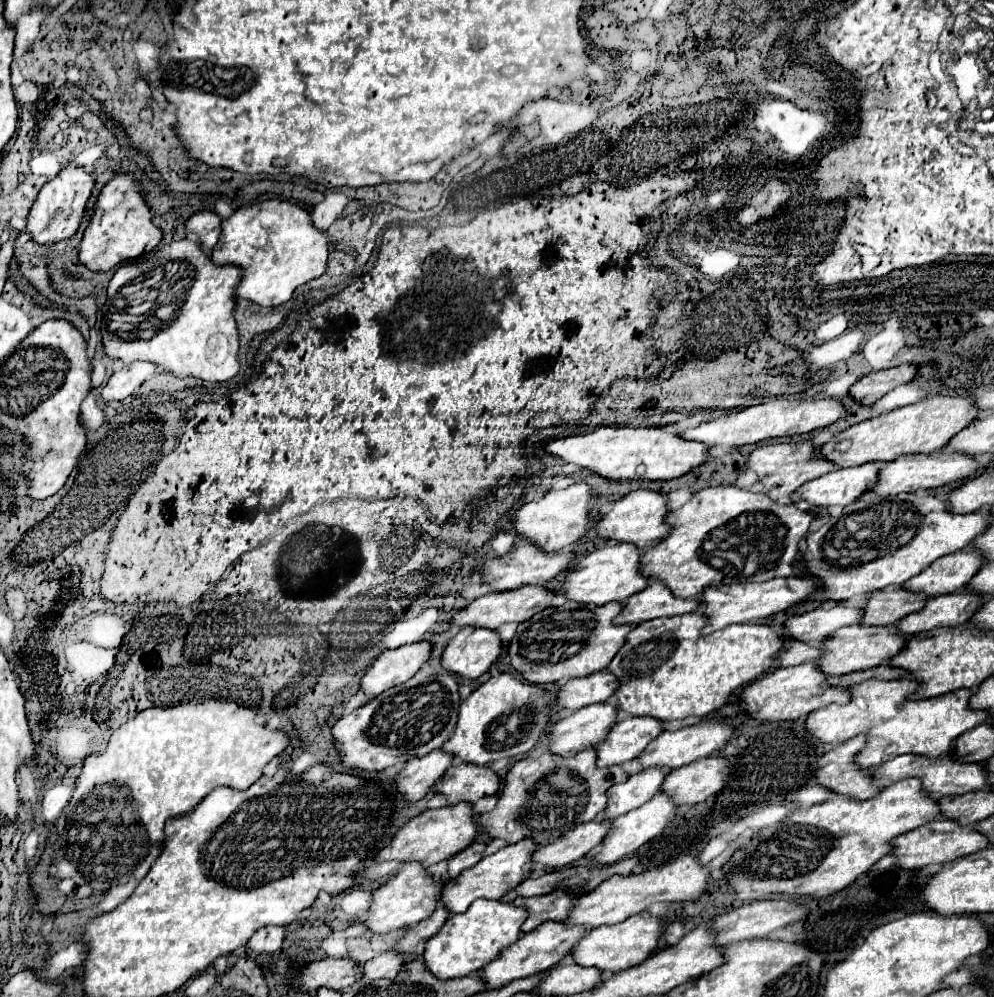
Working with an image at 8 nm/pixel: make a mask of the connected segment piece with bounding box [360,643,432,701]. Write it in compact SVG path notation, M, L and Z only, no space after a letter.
M410 643L392 651L384 651L364 673L360 681L360 691L364 691L366 701L378 697L390 687L406 683L430 657L430 643Z

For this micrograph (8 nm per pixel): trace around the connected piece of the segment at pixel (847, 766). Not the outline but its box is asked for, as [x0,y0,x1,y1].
[814,735,882,801]

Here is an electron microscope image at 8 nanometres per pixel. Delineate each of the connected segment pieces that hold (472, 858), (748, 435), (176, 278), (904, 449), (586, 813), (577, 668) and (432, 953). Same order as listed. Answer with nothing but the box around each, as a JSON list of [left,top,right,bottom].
[[448,841,484,879],[678,397,846,447],[100,239,240,401],[820,397,978,467],[478,749,628,845],[508,603,632,683],[422,899,526,981]]

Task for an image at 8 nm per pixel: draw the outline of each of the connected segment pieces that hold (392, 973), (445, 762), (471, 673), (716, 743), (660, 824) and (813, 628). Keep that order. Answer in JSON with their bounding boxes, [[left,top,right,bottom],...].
[[360,951,404,981],[394,751,454,803],[442,629,502,679],[636,719,734,771],[594,793,676,867],[784,605,862,647]]

